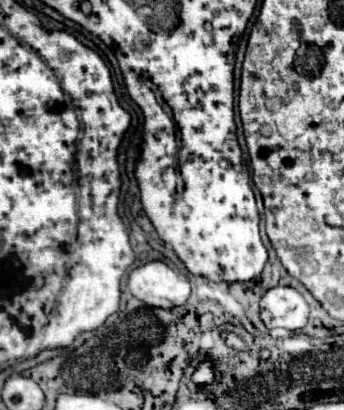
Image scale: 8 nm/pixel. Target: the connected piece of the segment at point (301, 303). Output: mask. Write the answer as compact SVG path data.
M289 286L271 288L261 298L261 320L267 328L297 330L307 324L307 316L309 306L305 298Z

